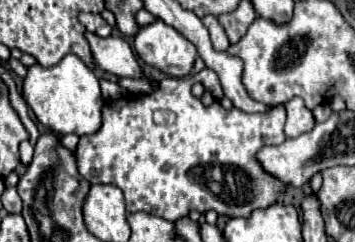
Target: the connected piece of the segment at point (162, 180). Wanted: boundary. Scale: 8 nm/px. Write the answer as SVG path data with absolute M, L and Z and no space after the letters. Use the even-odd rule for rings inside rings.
M185 76L185 78L165 78L159 82L159 88L153 92L153 94L141 94L141 96L123 96L119 100L113 100L113 102L107 102L101 110L103 114L103 126L101 130L97 130L95 134L89 134L89 136L81 136L79 138L79 144L75 148L75 154L77 154L77 170L79 174L91 182L91 184L115 184L123 190L125 194L125 206L127 206L127 212L147 212L147 214L153 214L153 216L159 216L159 218L165 218L165 220L177 220L177 218L185 218L191 210L197 210L197 212L207 212L207 210L215 210L219 216L227 216L227 218L233 218L233 216L243 216L247 218L251 214L251 210L255 208L267 208L269 204L273 204L277 200L277 192L283 192L285 186L275 180L273 176L269 176L261 166L259 162L255 160L255 152L267 144L281 144L285 140L285 134L283 134L283 124L285 124L285 108L283 104L277 104L277 106L271 106L269 114L247 114L243 110L237 110L237 108L231 108L231 110L225 110L219 102L213 102L211 106L203 106L201 100L197 100L193 94L191 94L191 76ZM161 110L165 112L167 120L165 122L155 122L153 120L153 114Z

